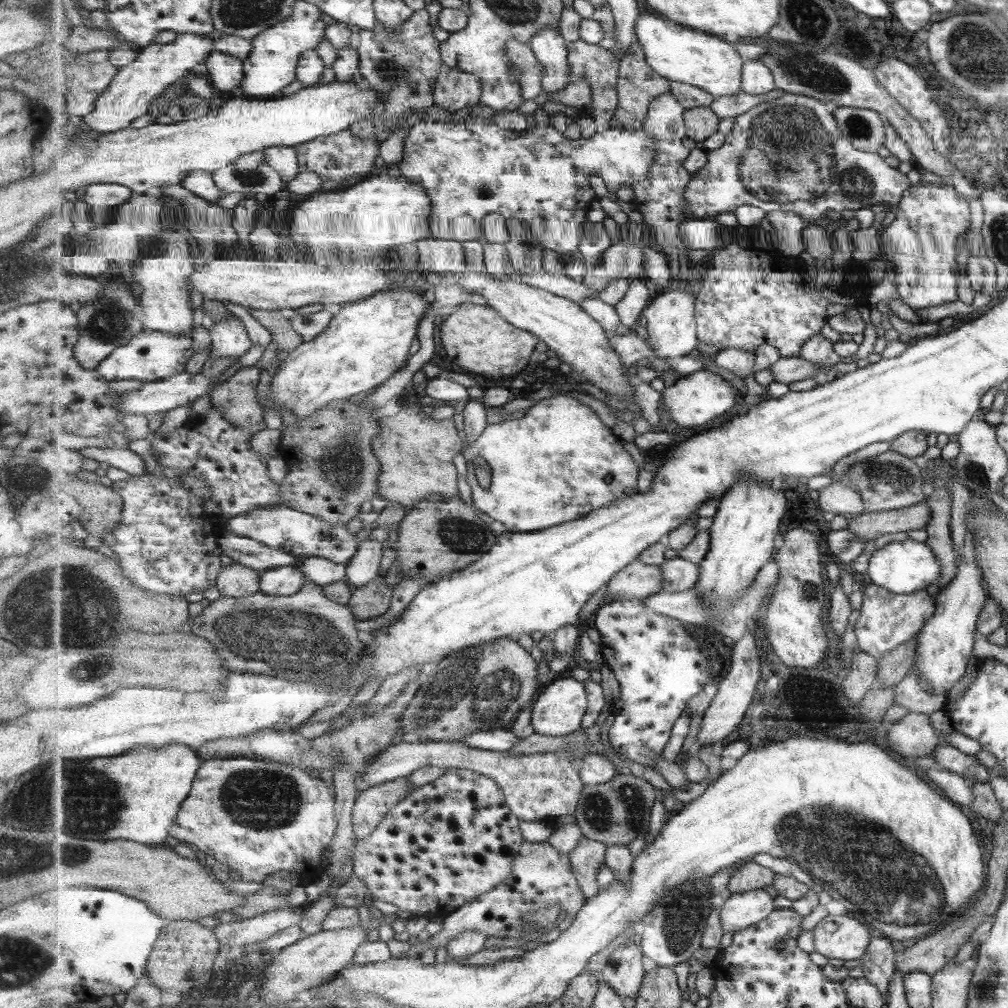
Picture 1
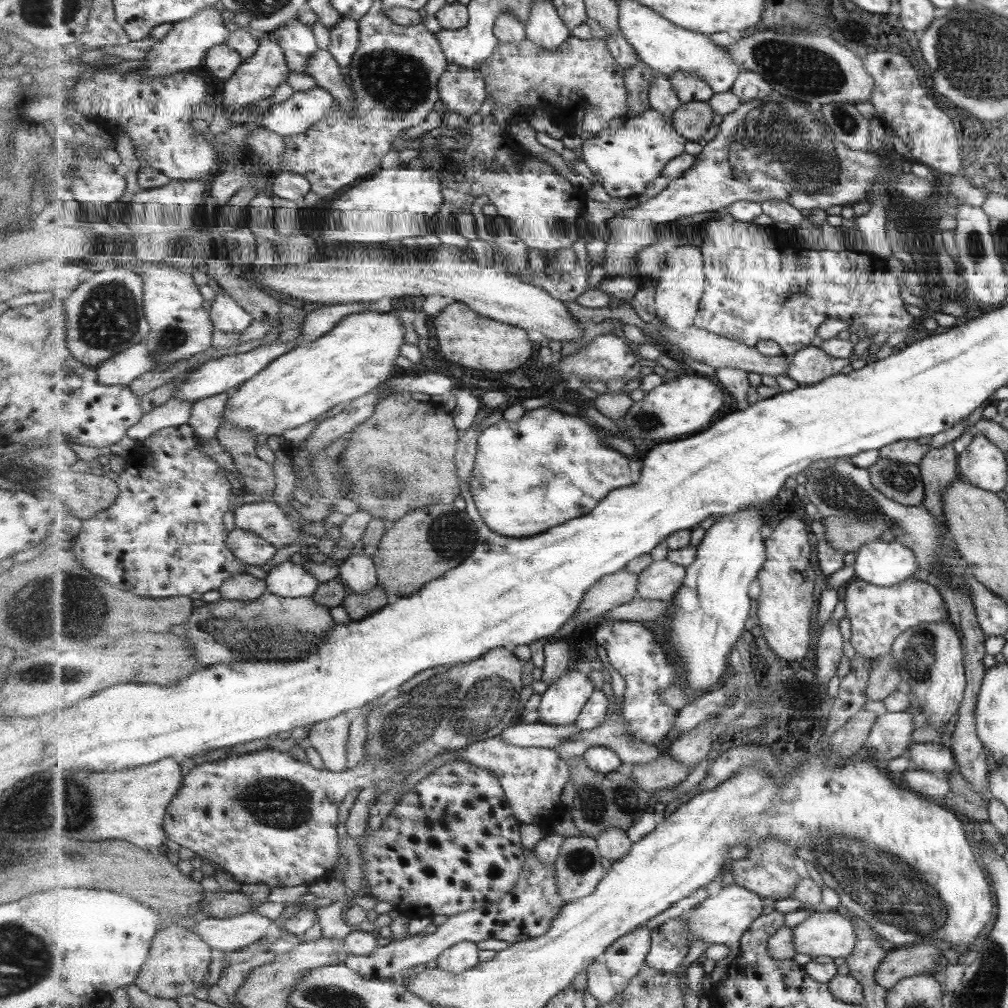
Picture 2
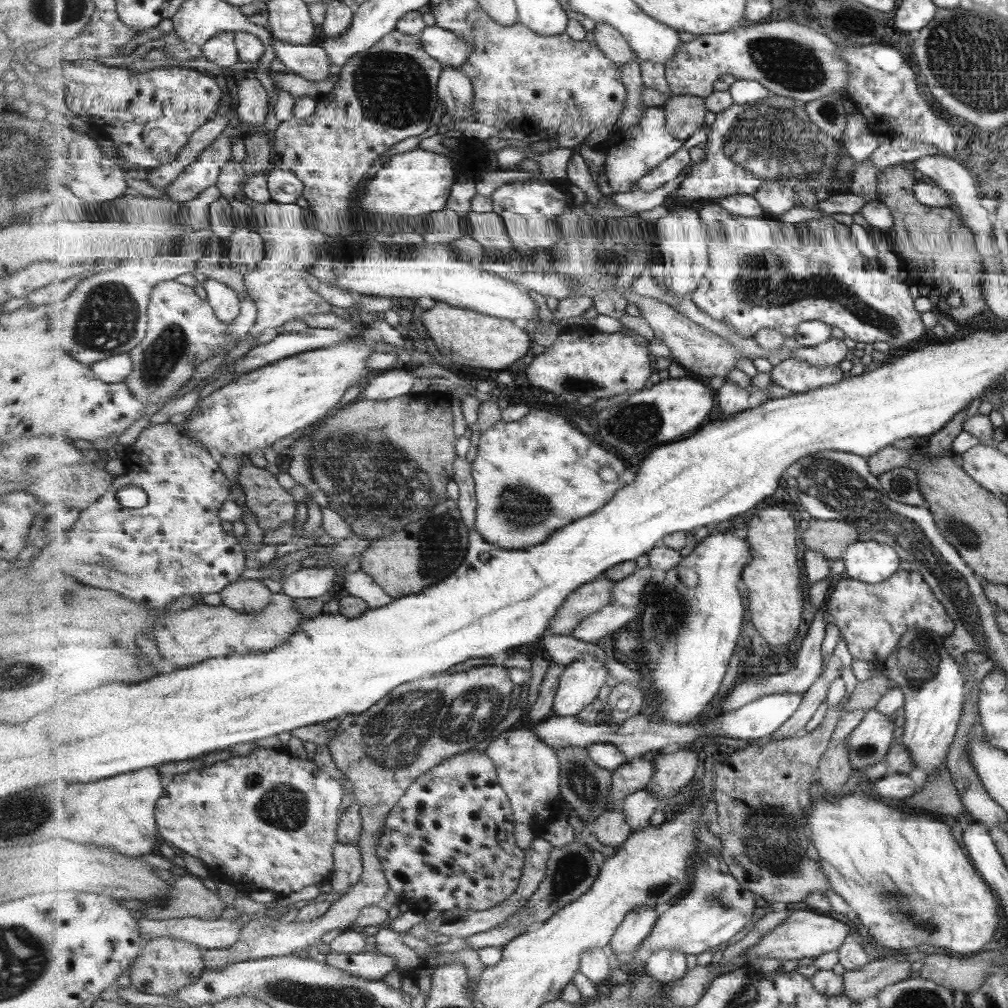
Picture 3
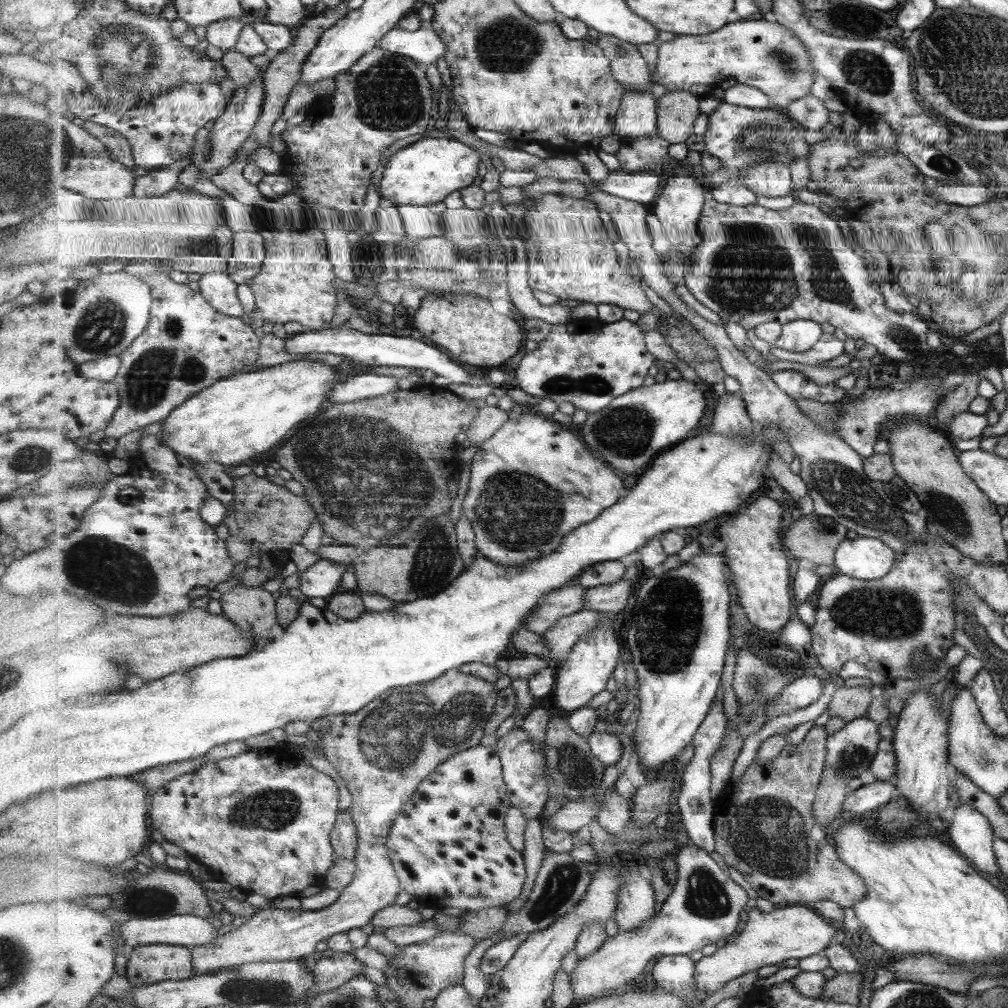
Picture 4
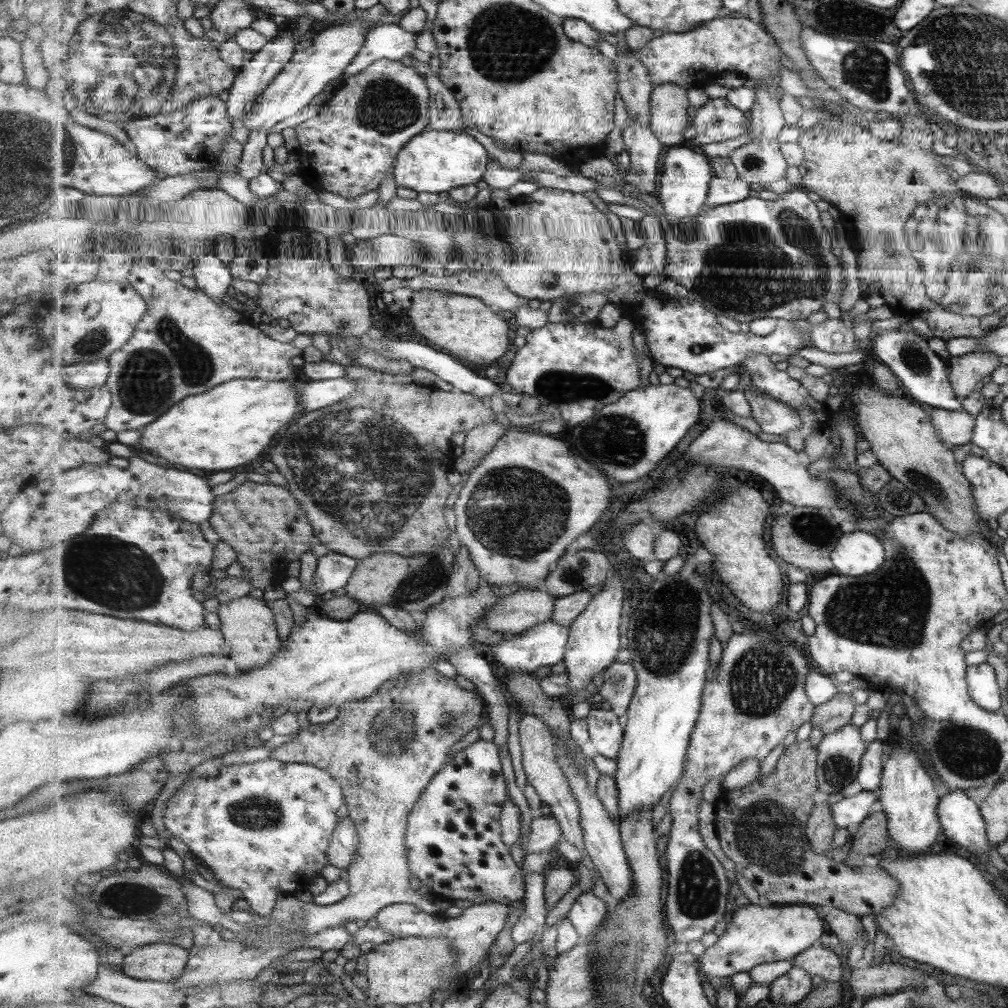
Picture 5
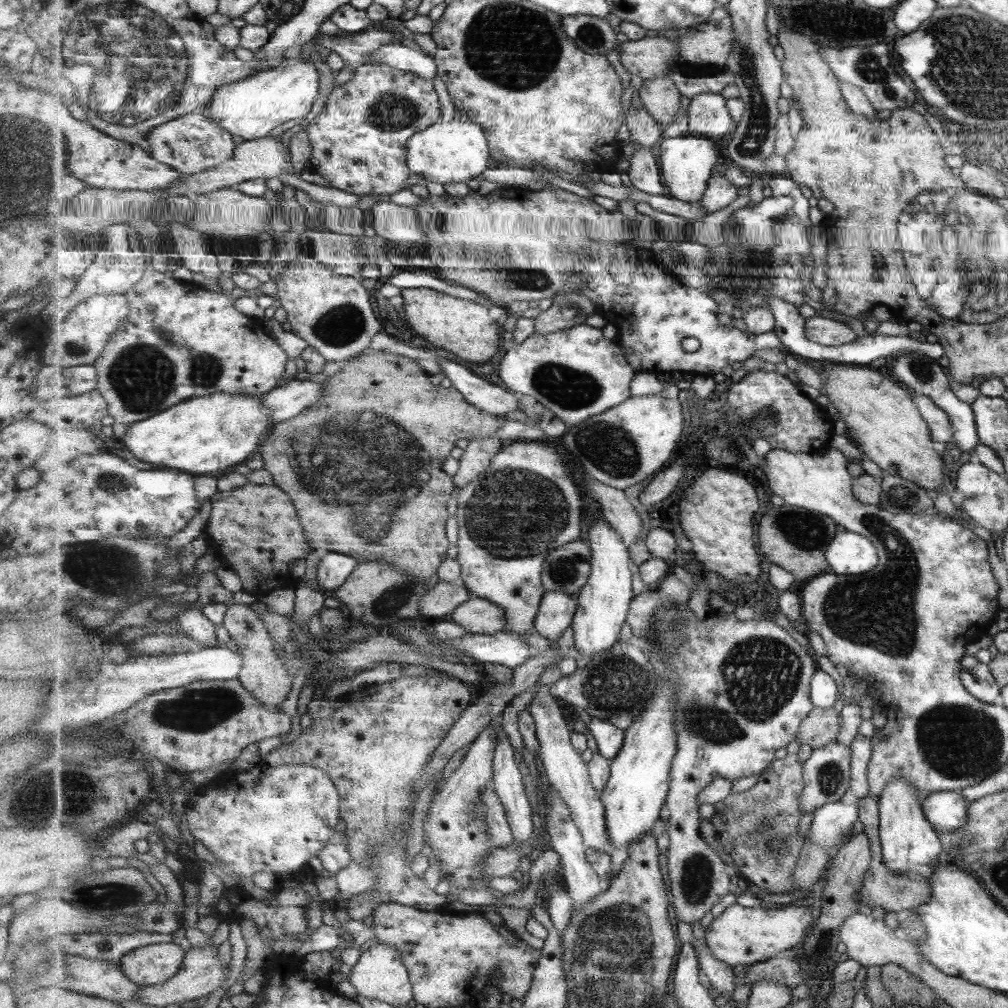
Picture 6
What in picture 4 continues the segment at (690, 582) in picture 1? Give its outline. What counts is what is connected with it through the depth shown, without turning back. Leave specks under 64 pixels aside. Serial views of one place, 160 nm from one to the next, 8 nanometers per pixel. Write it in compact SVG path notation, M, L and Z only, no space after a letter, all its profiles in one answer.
M623 579L609 585L601 585L587 590L585 610L597 610L615 614L623 610L631 596L631 580Z

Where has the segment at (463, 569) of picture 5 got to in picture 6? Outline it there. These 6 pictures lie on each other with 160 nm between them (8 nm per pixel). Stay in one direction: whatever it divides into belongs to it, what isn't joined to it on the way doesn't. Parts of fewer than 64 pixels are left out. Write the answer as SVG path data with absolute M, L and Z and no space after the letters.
M461 576L453 582L439 581L420 602L420 614L431 618L452 614L460 604L471 598L473 594Z

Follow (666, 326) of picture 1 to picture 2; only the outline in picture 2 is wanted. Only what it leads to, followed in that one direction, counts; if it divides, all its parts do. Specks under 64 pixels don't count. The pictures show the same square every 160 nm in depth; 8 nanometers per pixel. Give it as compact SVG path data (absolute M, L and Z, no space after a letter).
M677 246L666 256L666 266L656 288L656 319L682 333L694 324L706 288L704 255L700 246Z

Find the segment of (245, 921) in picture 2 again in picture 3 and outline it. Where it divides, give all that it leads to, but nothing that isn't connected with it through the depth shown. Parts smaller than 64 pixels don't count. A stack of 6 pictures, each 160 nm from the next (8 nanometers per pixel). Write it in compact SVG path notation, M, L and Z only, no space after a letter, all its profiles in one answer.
M197 917L152 920L139 918L144 938L170 936L197 944L203 950L226 949L240 940L244 924L233 919L205 920Z

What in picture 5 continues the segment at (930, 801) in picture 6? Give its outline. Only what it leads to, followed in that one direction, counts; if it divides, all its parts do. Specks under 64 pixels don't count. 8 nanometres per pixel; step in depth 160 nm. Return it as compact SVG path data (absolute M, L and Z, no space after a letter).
M959 789L940 798L937 815L949 842L955 842L973 854L988 854L987 830L979 806Z

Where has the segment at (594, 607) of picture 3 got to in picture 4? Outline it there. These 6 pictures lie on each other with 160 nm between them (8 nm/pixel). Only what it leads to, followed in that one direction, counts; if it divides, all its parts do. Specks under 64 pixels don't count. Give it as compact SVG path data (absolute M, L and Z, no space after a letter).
M568 584L546 594L540 605L525 617L524 627L537 634L546 633L560 618L568 617L584 609L585 597L589 588Z

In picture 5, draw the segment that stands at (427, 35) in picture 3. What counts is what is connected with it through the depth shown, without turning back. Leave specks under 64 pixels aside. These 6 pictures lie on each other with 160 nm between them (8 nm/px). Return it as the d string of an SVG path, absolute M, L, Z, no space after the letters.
M389 23L373 27L365 37L364 47L345 69L343 78L359 74L378 60L405 60L417 50L416 38L415 32L407 32L400 24Z

